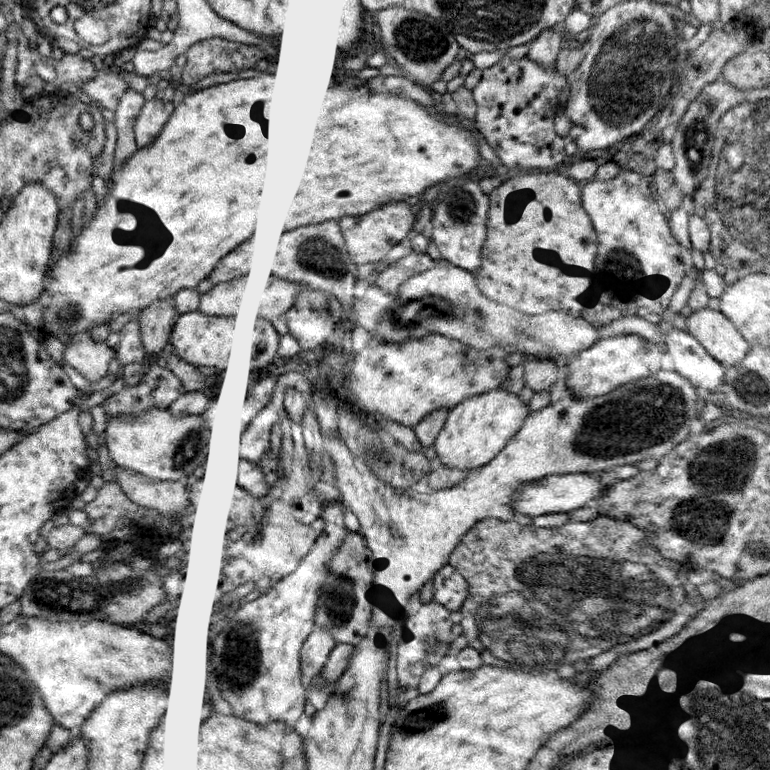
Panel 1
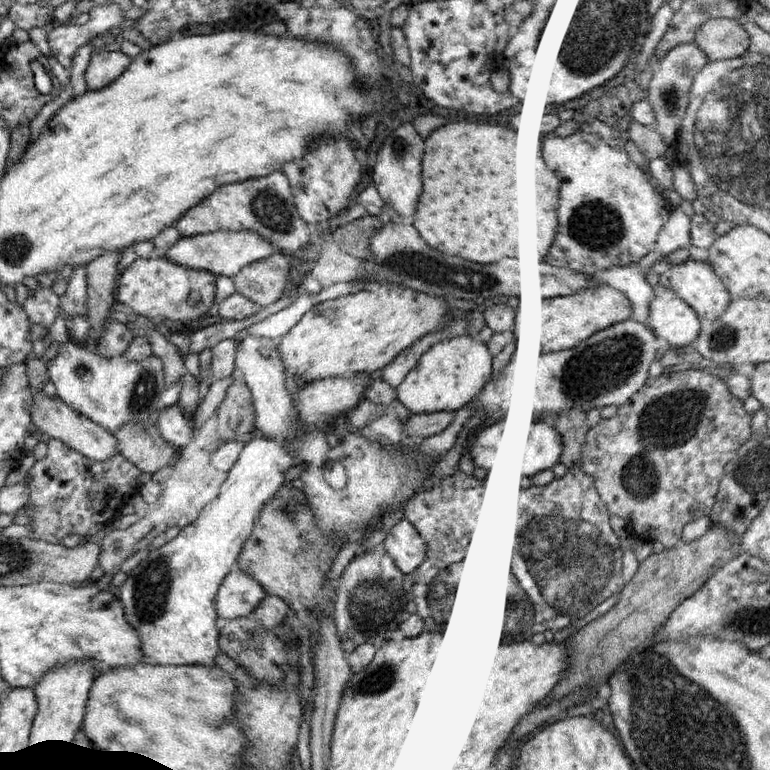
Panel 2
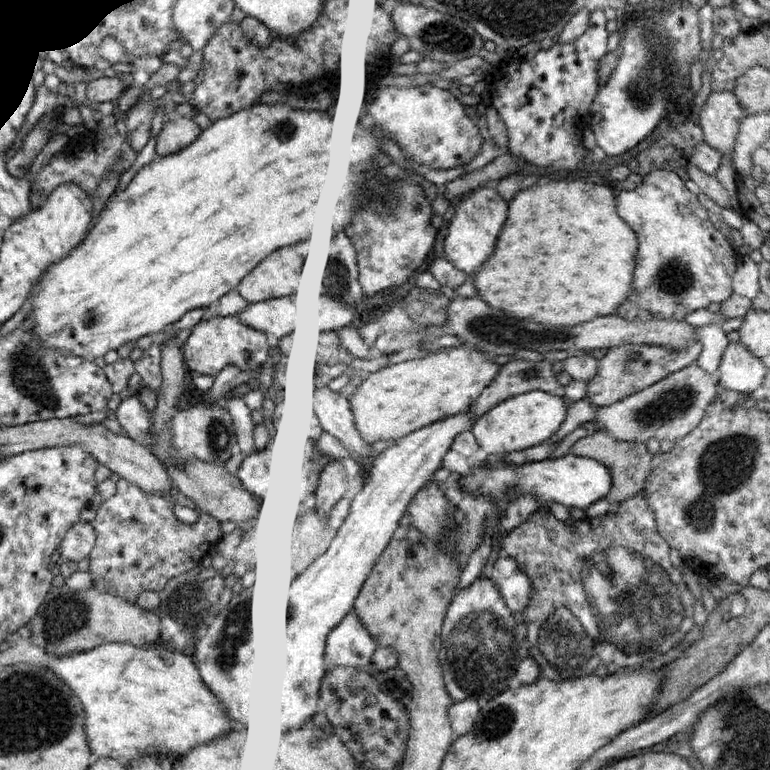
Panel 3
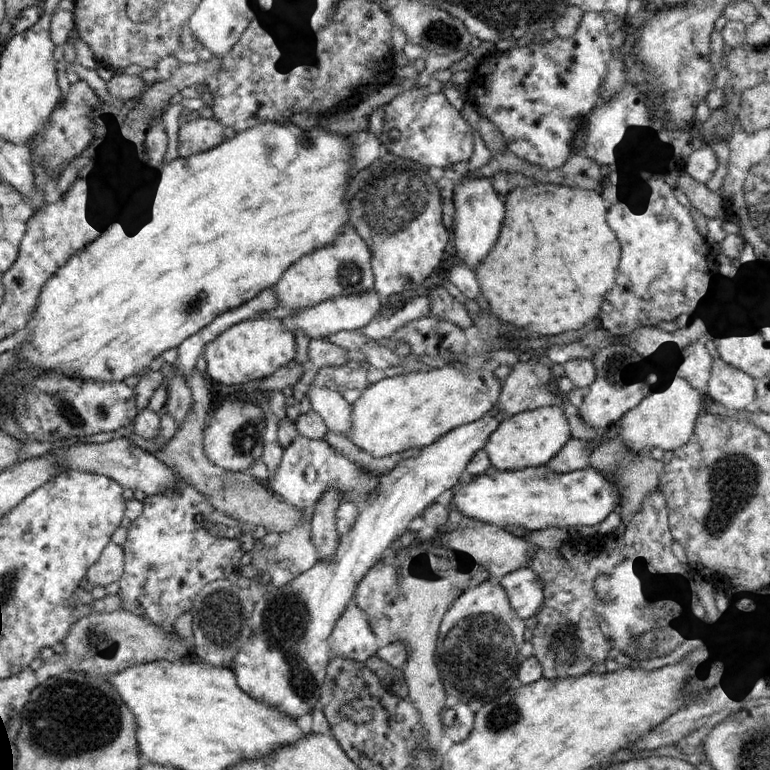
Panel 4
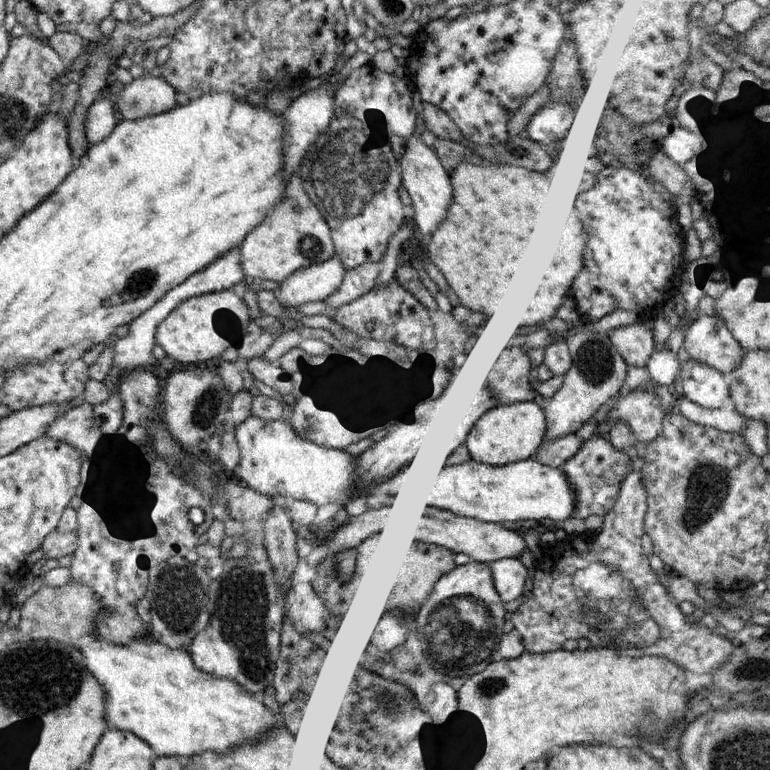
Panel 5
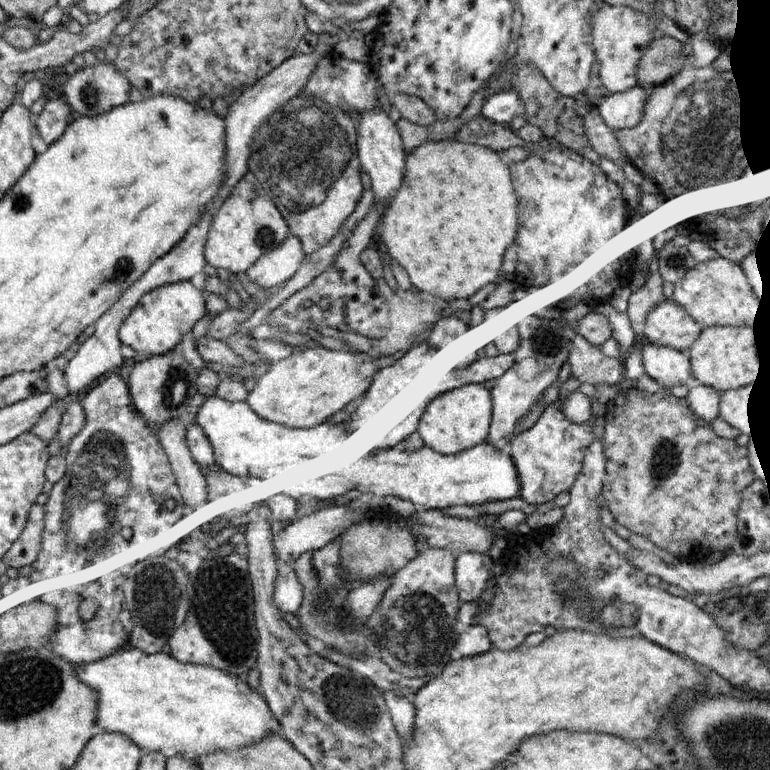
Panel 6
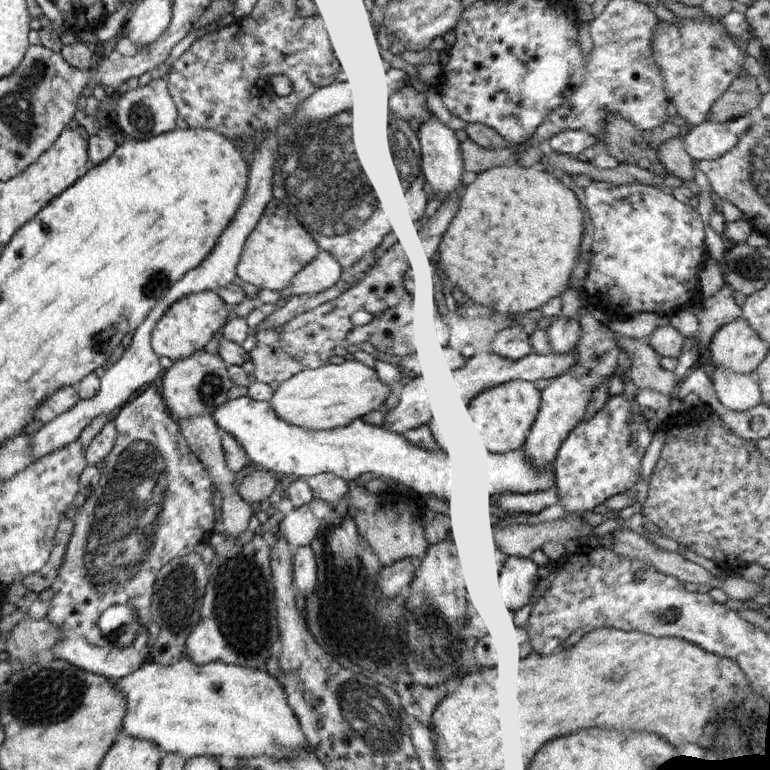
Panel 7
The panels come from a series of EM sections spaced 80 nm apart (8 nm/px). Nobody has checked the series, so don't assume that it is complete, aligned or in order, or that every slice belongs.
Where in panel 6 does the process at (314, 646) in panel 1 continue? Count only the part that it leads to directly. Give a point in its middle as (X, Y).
(289, 594)

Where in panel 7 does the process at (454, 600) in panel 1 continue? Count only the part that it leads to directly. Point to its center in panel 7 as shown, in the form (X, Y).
(519, 579)

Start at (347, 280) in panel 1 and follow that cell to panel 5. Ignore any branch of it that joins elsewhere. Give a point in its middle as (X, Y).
(296, 235)

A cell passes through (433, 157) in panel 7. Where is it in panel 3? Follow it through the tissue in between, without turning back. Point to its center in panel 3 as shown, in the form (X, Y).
(479, 219)

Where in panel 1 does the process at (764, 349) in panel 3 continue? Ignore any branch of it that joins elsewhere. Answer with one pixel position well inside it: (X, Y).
(719, 337)

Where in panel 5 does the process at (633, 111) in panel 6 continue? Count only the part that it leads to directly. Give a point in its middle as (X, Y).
(682, 146)

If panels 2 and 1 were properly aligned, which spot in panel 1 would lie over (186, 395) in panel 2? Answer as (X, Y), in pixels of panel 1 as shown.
(270, 444)

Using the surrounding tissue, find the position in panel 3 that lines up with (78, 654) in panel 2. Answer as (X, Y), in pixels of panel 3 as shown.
(156, 725)

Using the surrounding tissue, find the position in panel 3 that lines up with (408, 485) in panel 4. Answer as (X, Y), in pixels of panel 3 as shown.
(402, 473)

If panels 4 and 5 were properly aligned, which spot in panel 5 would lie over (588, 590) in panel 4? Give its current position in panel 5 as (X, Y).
(562, 580)

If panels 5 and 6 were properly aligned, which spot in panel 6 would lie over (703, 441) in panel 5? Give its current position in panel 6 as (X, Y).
(657, 409)

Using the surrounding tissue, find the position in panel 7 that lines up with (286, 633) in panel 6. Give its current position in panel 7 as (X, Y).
(302, 629)

